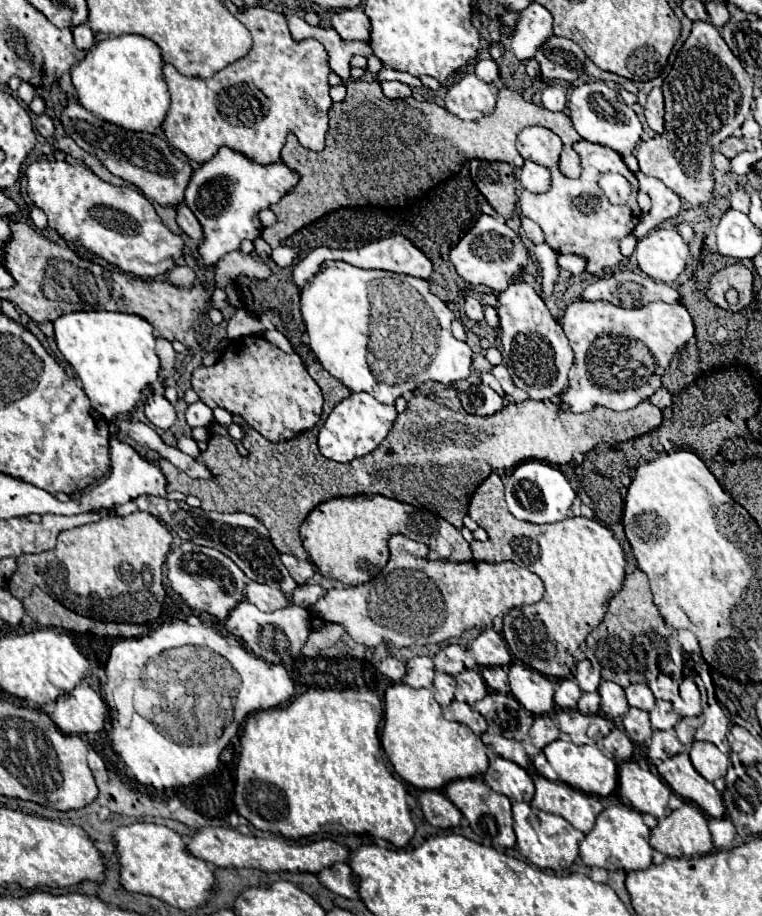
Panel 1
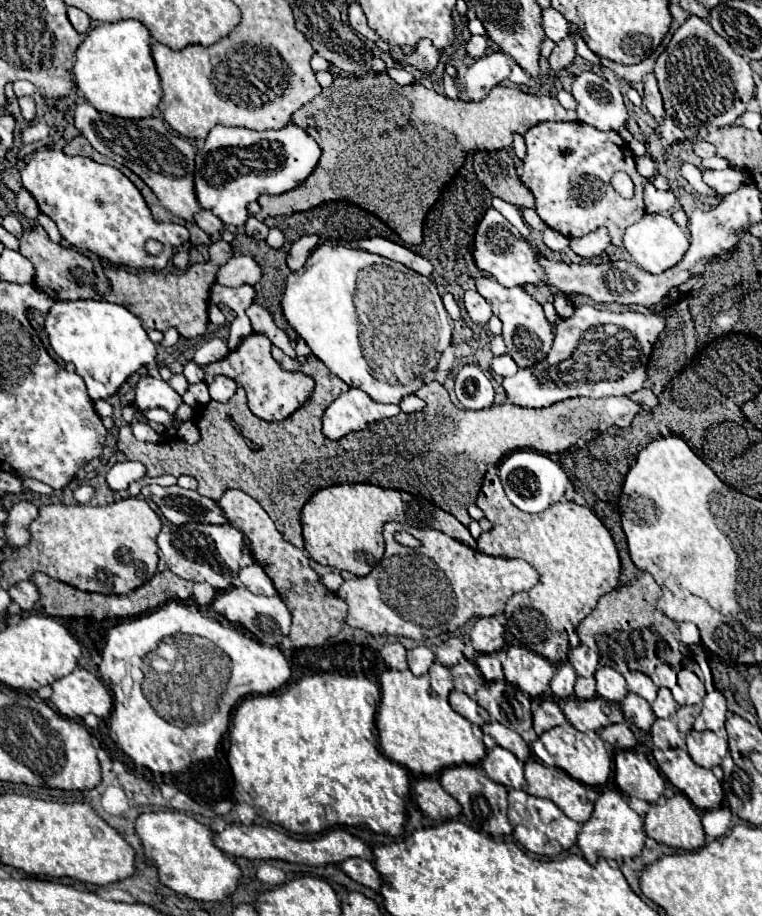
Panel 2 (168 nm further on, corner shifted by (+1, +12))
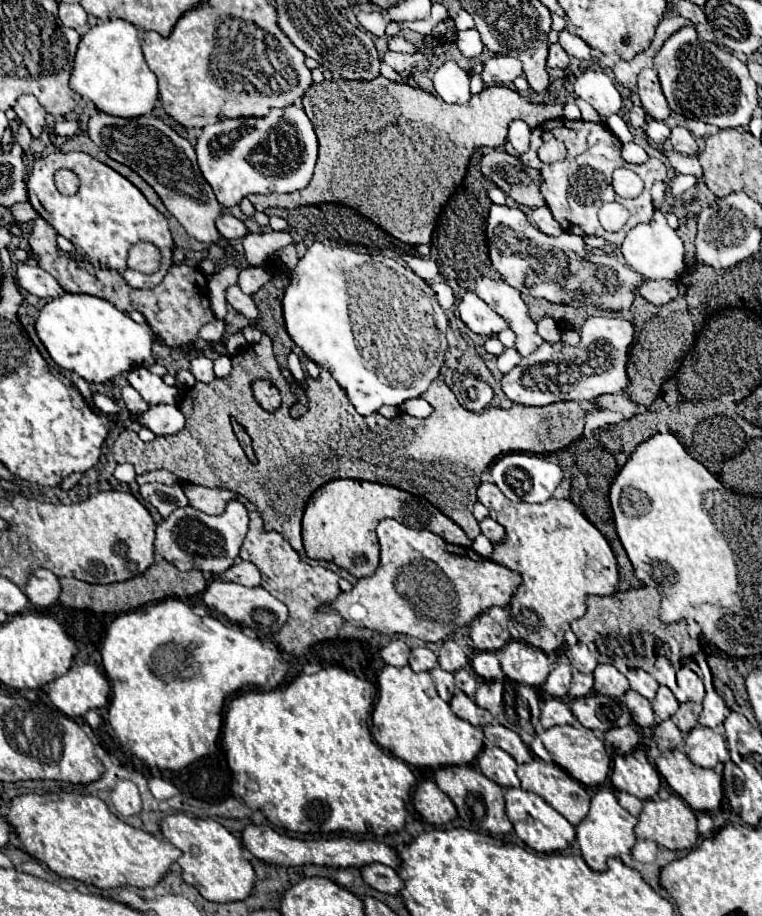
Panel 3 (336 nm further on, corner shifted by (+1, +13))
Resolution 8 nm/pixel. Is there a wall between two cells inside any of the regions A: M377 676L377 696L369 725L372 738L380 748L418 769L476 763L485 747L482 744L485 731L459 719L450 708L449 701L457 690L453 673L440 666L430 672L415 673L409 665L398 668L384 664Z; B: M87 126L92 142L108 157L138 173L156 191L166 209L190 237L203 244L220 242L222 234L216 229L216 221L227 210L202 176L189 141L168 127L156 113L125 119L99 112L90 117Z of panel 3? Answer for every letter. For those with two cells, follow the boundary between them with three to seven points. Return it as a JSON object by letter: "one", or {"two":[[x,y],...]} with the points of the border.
{"A":{"two":[[429,672],[437,693],[448,702]]},"B":"one"}

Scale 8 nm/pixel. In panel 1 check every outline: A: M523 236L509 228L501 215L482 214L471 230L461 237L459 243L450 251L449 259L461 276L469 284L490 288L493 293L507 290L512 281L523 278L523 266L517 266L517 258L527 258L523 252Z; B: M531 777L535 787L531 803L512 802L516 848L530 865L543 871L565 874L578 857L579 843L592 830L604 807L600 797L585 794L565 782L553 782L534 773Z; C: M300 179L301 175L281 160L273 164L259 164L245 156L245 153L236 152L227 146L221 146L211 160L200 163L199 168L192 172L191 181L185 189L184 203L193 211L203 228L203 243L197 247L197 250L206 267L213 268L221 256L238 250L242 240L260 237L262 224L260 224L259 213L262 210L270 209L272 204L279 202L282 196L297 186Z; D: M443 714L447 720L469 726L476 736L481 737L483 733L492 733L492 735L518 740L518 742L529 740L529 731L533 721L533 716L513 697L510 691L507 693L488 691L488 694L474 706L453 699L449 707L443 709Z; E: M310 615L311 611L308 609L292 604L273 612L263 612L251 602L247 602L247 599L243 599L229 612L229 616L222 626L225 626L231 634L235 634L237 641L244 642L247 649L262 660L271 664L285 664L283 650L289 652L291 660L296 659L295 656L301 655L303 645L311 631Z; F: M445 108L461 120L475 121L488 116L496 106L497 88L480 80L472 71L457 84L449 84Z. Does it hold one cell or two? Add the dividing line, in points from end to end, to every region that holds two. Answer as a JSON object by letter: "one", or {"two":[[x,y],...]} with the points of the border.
{"A":"one","B":{"two":[[529,805],[564,817],[585,834]]},"C":"one","D":{"two":[[471,707],[486,722],[486,732]]},"E":"one","F":"one"}

